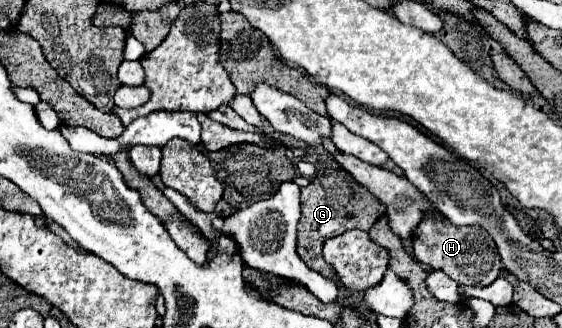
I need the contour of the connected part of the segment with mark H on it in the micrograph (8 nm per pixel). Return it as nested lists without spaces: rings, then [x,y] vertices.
[[[427,214],[419,226],[413,230],[413,248],[415,258],[421,264],[427,264],[431,270],[443,270],[451,280],[459,286],[489,286],[493,284],[501,270],[501,256],[497,252],[497,246],[493,238],[483,230],[481,226],[455,226],[441,214],[433,218],[433,214]]]

